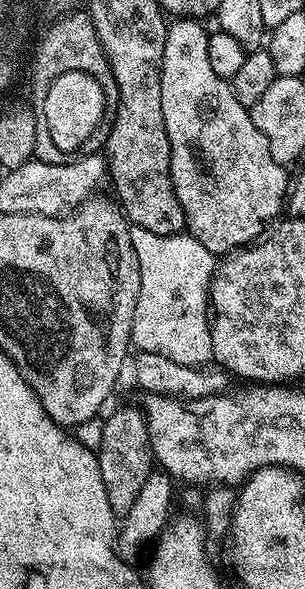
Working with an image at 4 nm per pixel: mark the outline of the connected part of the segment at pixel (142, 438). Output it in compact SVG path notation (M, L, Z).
M133 405L117 409L101 425L101 442L95 445L99 471L103 475L103 487L107 487L107 503L111 503L114 517L120 519L131 511L135 498L147 483L147 475L155 472L153 448L144 412Z

